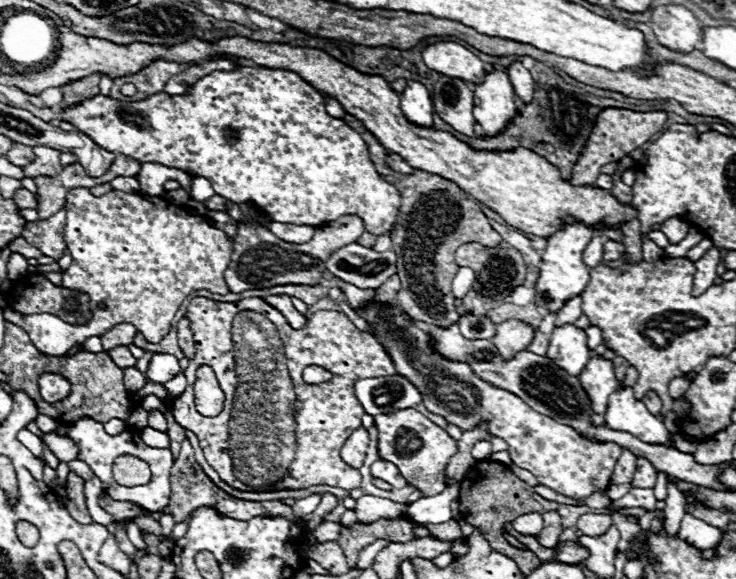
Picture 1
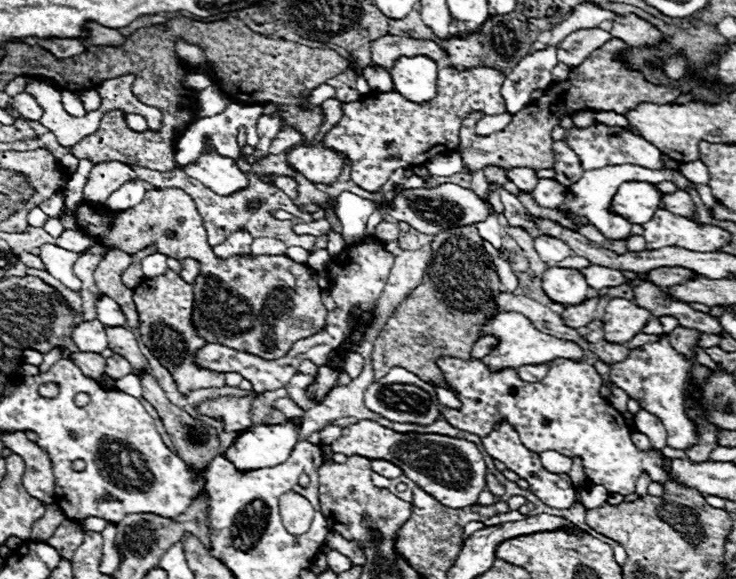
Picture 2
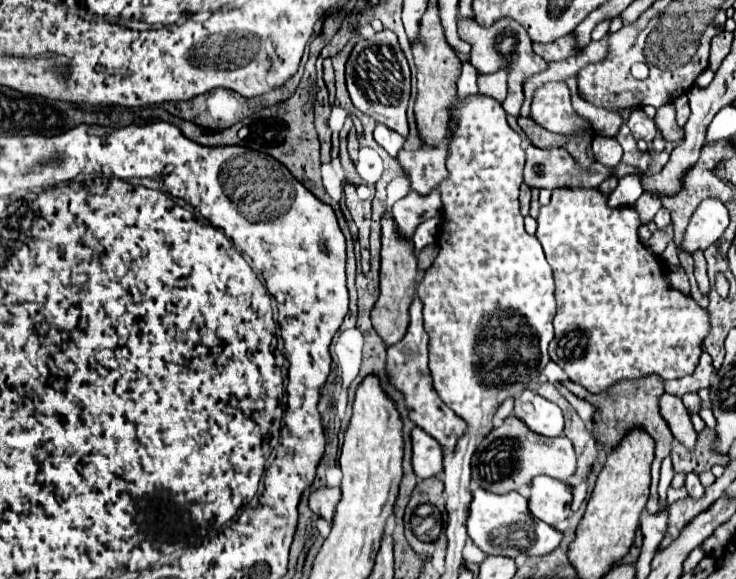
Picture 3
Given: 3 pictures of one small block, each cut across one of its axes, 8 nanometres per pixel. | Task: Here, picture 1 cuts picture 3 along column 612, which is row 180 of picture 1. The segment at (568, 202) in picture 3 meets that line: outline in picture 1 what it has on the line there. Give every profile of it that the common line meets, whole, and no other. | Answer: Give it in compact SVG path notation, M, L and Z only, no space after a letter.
M240 66L238 70L216 70L210 76L200 78L200 82L192 84L188 94L184 96L170 96L170 94L154 94L148 96L142 102L120 102L120 100L112 100L112 98L104 98L100 94L96 94L96 98L88 98L80 104L72 104L62 108L62 120L70 122L76 130L88 134L98 146L102 146L108 152L120 152L124 156L136 158L138 162L158 162L170 168L178 168L188 172L190 176L202 176L208 178L210 184L214 186L214 192L224 196L226 200L232 200L236 204L246 202L256 206L258 210L266 212L274 222L282 222L282 224L296 224L296 226L322 226L326 222L332 222L340 216L348 216L348 214L356 214L364 220L364 226L370 234L374 236L382 236L386 232L392 230L392 224L396 222L398 210L400 210L400 192L388 184L386 180L380 178L380 174L374 170L374 164L370 162L370 154L368 154L368 146L362 140L362 136L358 132L354 132L350 126L346 126L344 120L338 120L334 116L330 116L324 108L324 96L312 88L308 82L304 82L298 74L288 72L288 70L274 70L274 68L248 68L248 66Z

